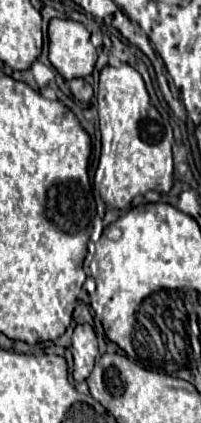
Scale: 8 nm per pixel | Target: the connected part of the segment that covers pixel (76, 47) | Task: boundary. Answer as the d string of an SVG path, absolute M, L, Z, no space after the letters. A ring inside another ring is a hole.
M53 18L49 22L49 60L55 70L65 78L73 80L89 76L97 62L97 50L91 44L89 30L69 18Z

